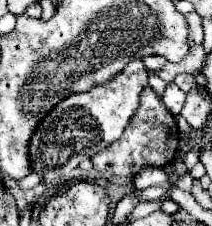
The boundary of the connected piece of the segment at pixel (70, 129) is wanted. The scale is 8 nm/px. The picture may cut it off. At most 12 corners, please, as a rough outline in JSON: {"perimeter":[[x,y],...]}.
{"perimeter":[[143,60],[71,94],[31,140],[45,182],[115,142],[147,86]]}

